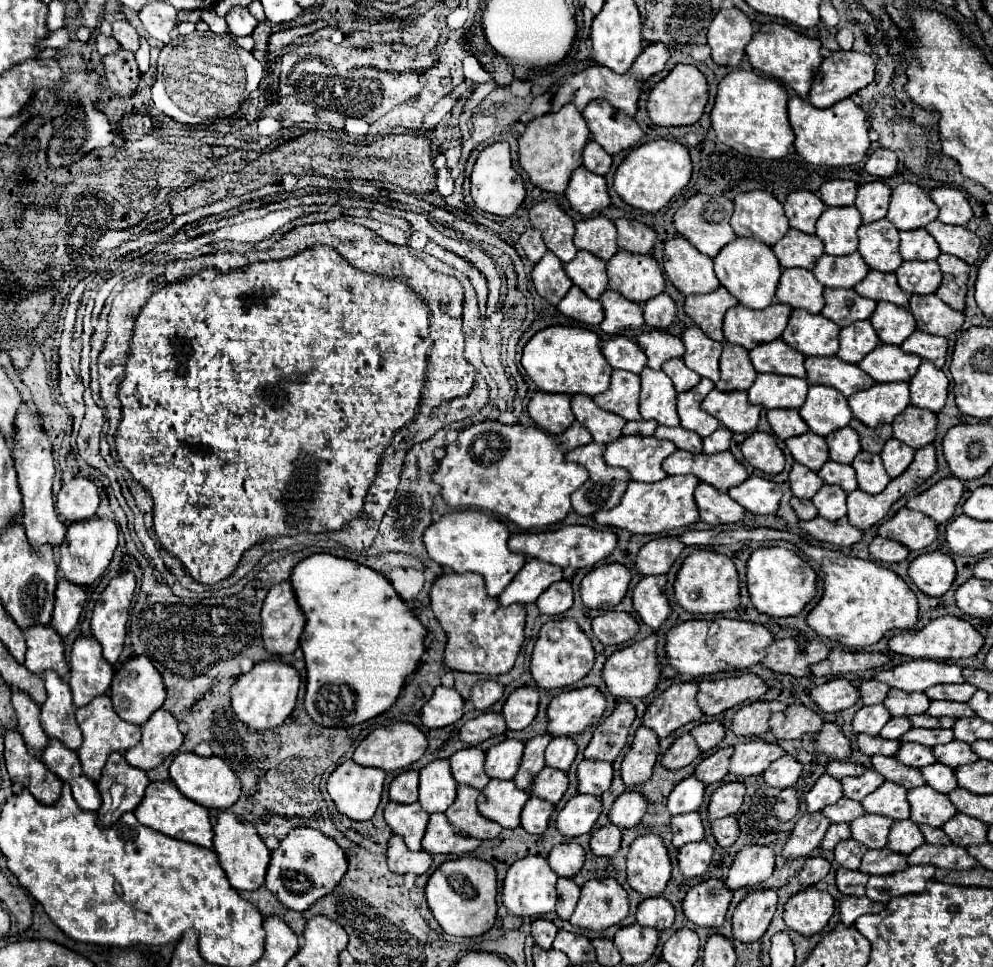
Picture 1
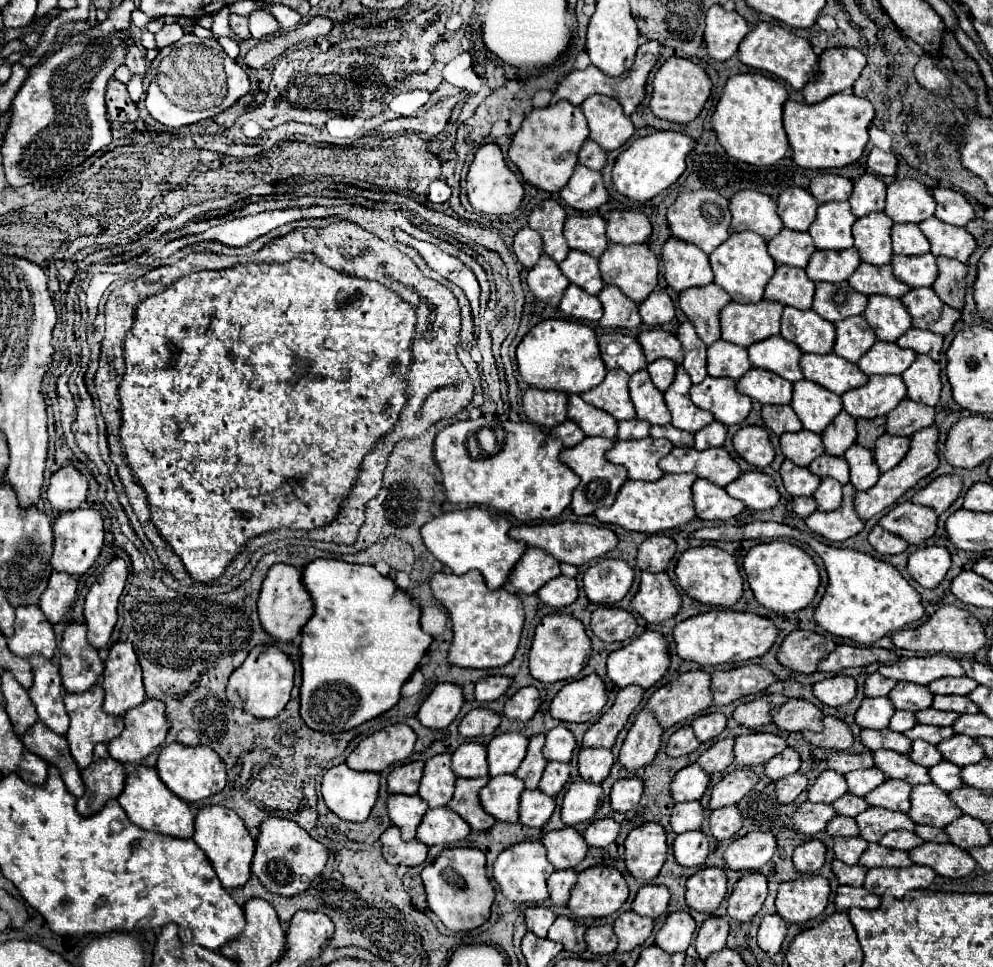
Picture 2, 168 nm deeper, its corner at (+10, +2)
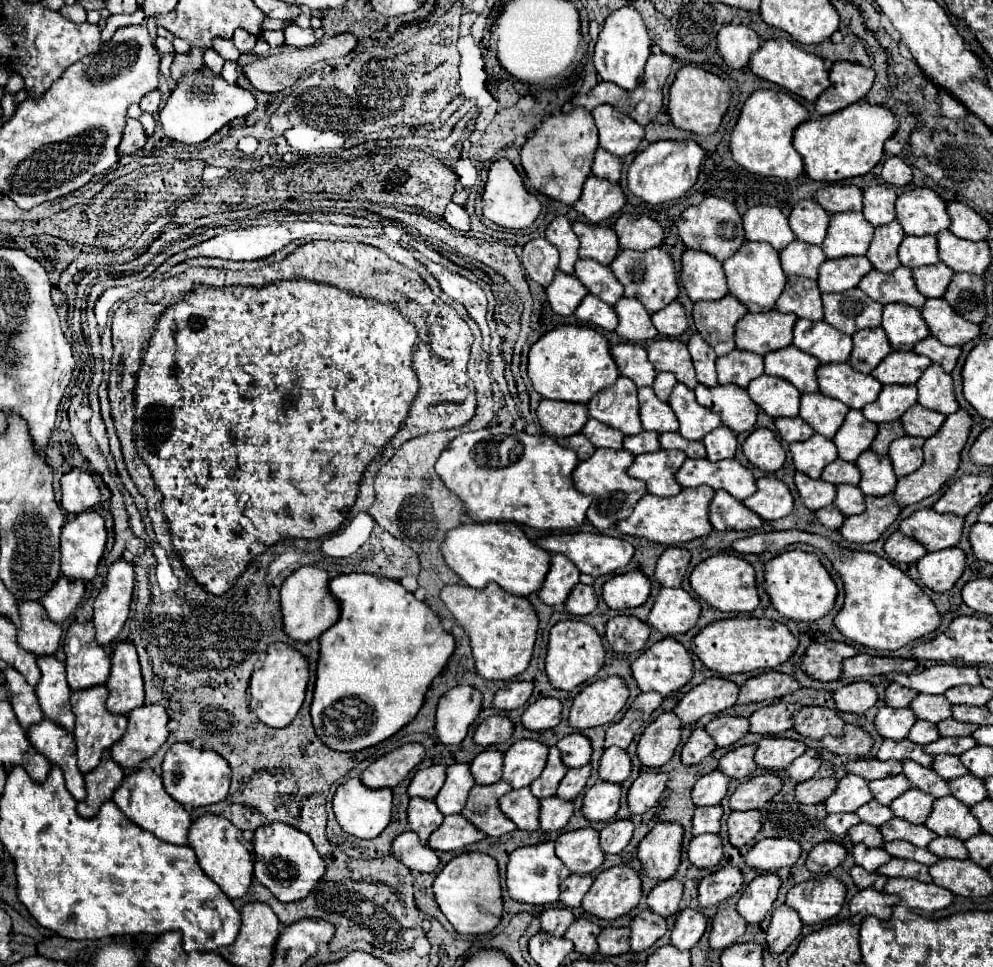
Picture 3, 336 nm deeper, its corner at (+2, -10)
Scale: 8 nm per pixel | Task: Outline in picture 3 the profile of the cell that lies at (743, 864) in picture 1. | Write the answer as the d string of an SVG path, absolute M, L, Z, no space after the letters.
M790 838L760 840L748 854L746 864L764 872L776 872L782 866L792 866L800 858L802 848Z

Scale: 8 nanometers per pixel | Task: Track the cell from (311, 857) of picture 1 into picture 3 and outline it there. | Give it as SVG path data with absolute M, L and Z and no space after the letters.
M270 822L254 832L254 878L266 886L280 902L296 902L306 898L324 874L324 860L316 852L312 840L284 822Z

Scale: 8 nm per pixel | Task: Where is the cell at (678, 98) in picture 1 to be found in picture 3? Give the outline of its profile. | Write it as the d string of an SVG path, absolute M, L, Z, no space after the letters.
M682 66L676 74L674 84L670 86L668 112L670 112L676 128L708 136L718 130L718 126L730 106L730 100L732 100L730 86L722 78L718 78L712 72L702 70L698 66Z

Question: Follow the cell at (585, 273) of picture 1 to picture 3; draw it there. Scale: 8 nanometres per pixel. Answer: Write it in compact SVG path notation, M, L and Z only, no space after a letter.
M592 258L578 260L574 276L590 290L590 294L598 296L606 304L614 306L624 294L624 288L616 280L612 270L608 266L604 266L604 264L600 264L600 262L592 260Z

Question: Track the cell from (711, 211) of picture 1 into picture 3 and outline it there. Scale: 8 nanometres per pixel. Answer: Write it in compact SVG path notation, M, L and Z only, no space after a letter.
M708 196L704 198L698 206L690 206L680 214L678 220L678 232L680 238L684 240L686 248L696 248L704 250L718 260L728 260L742 244L744 244L744 228L742 228L742 216L738 214L736 206L724 198Z

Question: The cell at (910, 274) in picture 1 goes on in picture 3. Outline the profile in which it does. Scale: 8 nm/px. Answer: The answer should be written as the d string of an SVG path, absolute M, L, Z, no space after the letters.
M936 262L936 264L922 266L922 268L914 270L916 286L918 286L918 290L926 298L940 298L940 296L944 296L952 276L954 276L952 268L948 268L944 262Z

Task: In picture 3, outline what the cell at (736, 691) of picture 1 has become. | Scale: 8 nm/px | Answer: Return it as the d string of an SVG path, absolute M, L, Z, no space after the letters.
M770 670L770 672L764 672L760 676L746 680L746 684L740 688L738 704L762 702L762 700L770 702L770 700L782 698L782 696L786 696L798 688L800 688L798 680L794 680L790 674Z

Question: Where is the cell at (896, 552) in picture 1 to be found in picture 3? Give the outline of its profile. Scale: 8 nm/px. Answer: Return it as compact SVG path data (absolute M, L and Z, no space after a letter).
M896 530L886 540L884 550L886 550L888 558L892 558L894 562L904 562L904 564L914 564L928 552L918 540L904 536L900 530Z

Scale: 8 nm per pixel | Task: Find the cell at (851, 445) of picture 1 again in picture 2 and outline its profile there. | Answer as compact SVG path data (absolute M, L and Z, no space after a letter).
M842 410L836 420L822 432L822 442L826 454L844 456L844 452L856 442L856 420Z

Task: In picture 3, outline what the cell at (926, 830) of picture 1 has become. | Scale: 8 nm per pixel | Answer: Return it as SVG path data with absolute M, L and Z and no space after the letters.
M936 836L930 844L928 850L934 852L938 858L956 858L956 860L966 860L968 850L962 840L952 838L952 836Z

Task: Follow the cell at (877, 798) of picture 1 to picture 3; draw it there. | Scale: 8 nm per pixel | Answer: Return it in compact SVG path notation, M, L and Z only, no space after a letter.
M910 788L908 792L904 792L902 796L898 796L890 808L894 810L896 816L912 822L912 824L924 824L926 818L932 812L932 804L936 798L932 798L932 794L924 794L922 790L914 790Z

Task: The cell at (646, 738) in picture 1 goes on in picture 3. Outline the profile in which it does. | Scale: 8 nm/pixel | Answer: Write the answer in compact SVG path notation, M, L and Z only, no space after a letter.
M674 712L660 714L652 724L646 726L638 740L638 758L648 768L660 768L664 766L676 746L680 744L682 726L680 718Z

